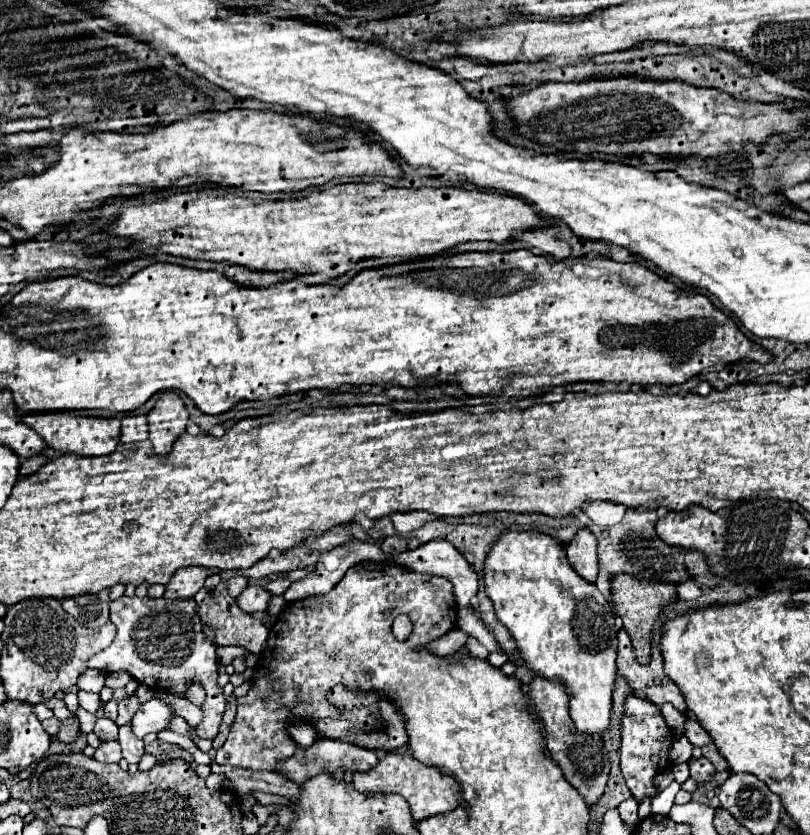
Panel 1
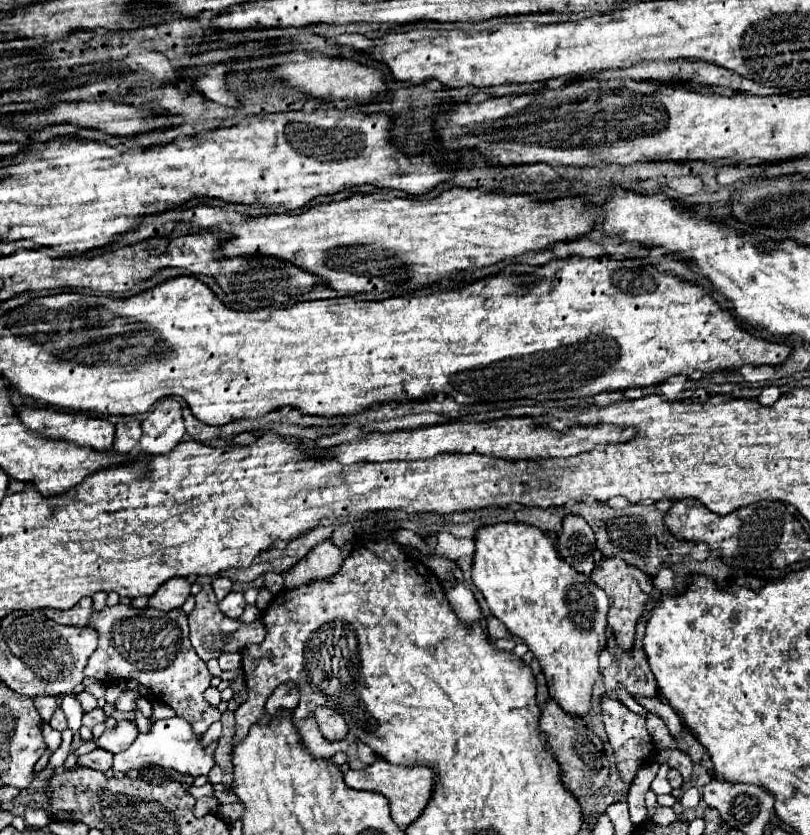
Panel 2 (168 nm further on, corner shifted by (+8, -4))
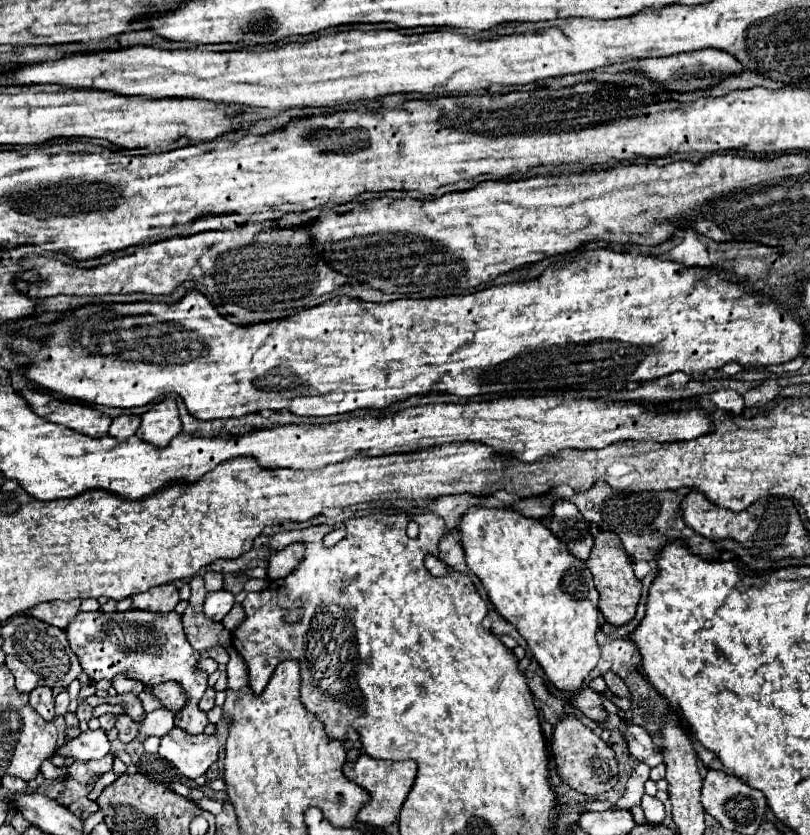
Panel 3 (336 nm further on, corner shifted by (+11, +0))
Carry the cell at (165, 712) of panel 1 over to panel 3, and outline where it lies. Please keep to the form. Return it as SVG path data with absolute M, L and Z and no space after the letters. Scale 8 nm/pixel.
M84 731L78 737L64 743L58 753L62 757L74 757L74 759L102 759L110 751L110 739L106 737L106 731Z

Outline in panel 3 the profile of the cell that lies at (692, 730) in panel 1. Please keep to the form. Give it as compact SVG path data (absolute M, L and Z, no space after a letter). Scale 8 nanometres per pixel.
M604 673L604 681L606 681L608 689L610 689L614 695L618 695L618 697L630 697L630 699L632 699L632 693L630 693L628 685L626 685L620 677L616 677L614 673Z

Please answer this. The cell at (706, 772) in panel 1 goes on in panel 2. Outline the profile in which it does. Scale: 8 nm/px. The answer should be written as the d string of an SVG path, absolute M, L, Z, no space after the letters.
M655 749L653 759L655 759L657 763L665 763L665 765L677 769L677 771L683 775L683 779L689 779L689 775L691 775L693 763L691 763L689 755L677 751L677 749Z

